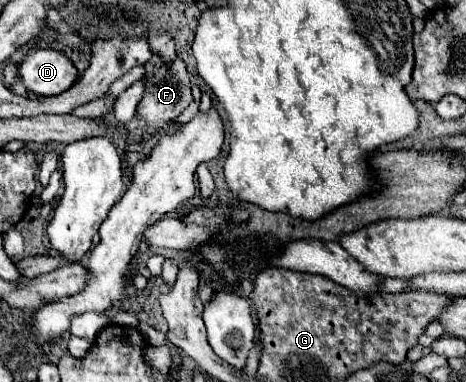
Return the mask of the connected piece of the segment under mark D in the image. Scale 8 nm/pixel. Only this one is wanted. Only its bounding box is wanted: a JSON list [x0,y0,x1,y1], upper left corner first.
[19,50,79,96]

